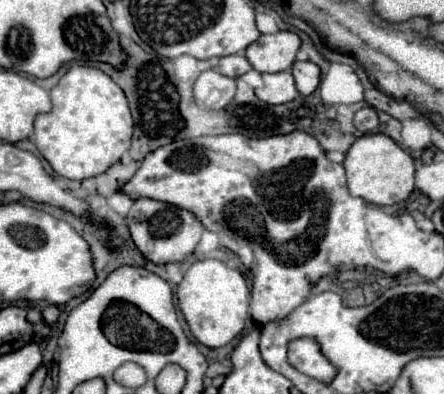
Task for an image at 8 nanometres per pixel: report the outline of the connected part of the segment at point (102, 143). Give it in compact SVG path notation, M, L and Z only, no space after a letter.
M73 64L51 90L51 102L51 112L35 118L33 142L59 176L93 178L121 160L131 144L133 118L123 90L105 72Z

